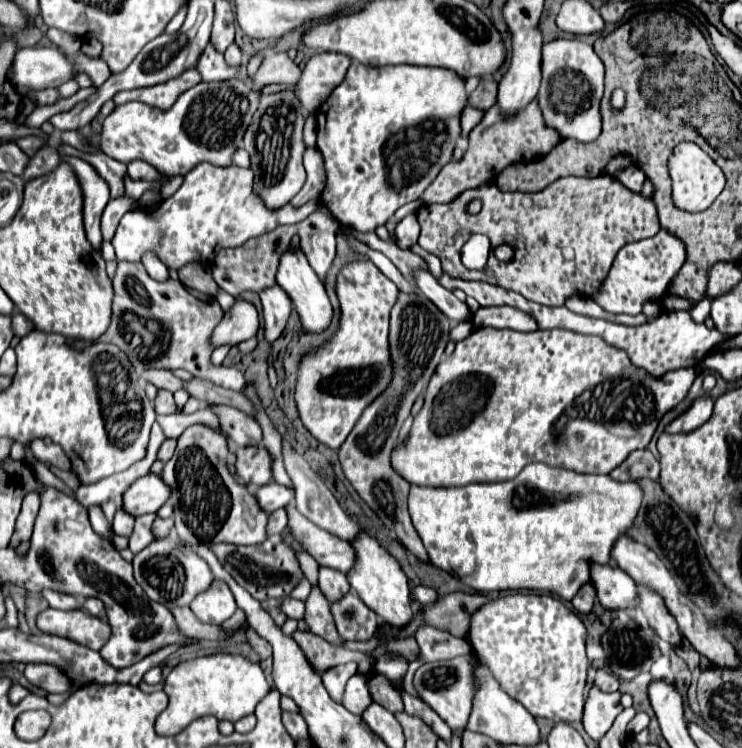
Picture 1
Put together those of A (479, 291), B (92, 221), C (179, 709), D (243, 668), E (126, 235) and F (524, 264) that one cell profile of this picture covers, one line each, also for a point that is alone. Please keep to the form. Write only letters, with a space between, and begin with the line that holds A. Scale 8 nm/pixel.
A
B
C D
E
F

